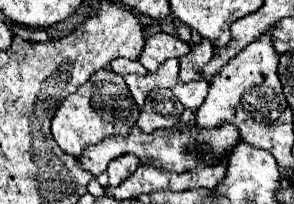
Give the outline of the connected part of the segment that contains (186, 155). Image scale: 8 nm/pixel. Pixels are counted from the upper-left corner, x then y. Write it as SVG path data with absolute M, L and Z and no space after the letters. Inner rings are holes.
M191 120L187 126L177 126L171 130L157 130L153 134L141 132L137 126L131 128L127 136L109 136L93 146L87 146L81 154L81 168L91 172L93 176L99 176L101 172L107 170L109 162L121 154L135 154L141 164L149 164L161 170L169 172L187 172L193 168L205 168L205 166L217 166L217 164L227 164L227 158L231 156L231 148L237 146L237 126L235 124L221 124L217 128L201 128L197 120ZM175 134L187 134L187 138L181 138L179 142L175 140Z

